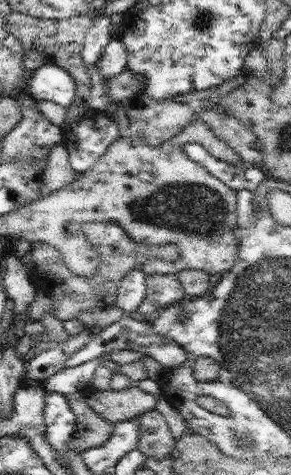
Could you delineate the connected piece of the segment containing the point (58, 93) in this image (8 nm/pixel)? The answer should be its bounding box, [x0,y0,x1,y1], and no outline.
[24,63,76,109]

